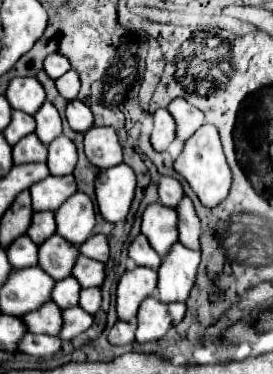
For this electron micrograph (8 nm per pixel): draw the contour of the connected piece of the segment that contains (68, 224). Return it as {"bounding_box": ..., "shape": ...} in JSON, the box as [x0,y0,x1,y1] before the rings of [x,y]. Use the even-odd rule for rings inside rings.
{"bounding_box":[55,192,95,246],"shape":[[[83,192],[67,198],[67,202],[63,202],[55,212],[55,224],[55,232],[61,238],[75,246],[83,244],[93,234],[95,226],[95,208],[91,198]]]}

